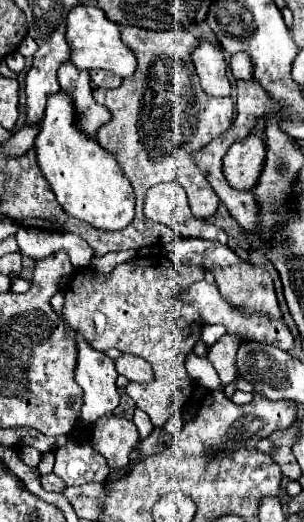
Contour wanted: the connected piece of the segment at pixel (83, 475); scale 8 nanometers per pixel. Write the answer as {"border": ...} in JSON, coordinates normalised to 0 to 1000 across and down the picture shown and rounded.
{"border":[[[234,845],[181,864],[174,906],[201,914],[220,929],[345,925],[365,906],[365,895],[293,849]]]}

